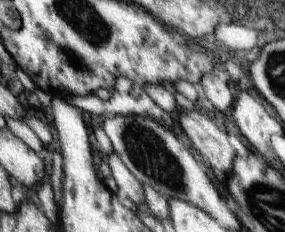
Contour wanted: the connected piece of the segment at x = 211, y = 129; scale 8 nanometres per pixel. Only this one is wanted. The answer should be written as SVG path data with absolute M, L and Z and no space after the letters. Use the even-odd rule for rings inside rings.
M198 107L181 109L179 124L197 153L219 176L230 172L236 152L227 139L229 129L221 129Z

